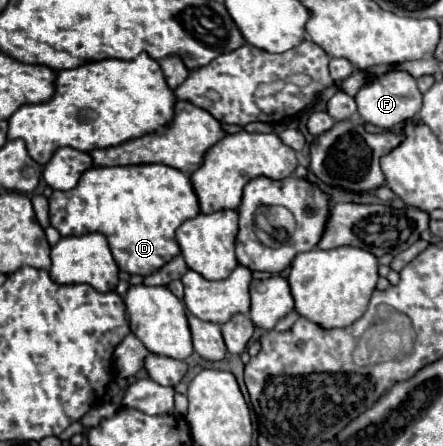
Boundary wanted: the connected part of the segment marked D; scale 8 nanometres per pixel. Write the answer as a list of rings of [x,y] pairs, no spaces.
[[[126,165],[126,167],[92,167],[90,171],[86,171],[82,177],[80,177],[80,183],[70,189],[70,191],[54,191],[52,197],[50,197],[50,225],[56,227],[60,231],[62,237],[68,237],[68,235],[84,235],[84,233],[92,233],[92,231],[98,231],[102,235],[106,235],[108,239],[108,245],[110,245],[110,251],[118,263],[118,267],[126,273],[136,273],[136,275],[150,275],[154,271],[158,271],[160,267],[164,267],[168,261],[172,261],[176,255],[180,255],[180,245],[176,243],[176,229],[196,217],[200,213],[200,203],[198,203],[198,197],[194,193],[194,187],[192,187],[192,181],[186,173],[174,169],[174,167],[168,167],[168,165]]]

